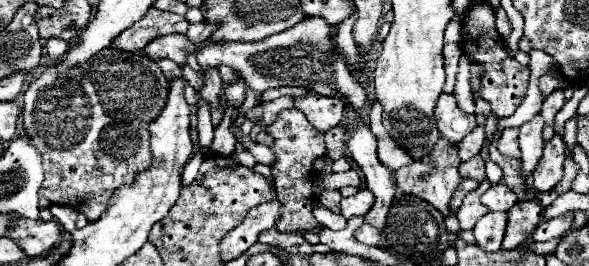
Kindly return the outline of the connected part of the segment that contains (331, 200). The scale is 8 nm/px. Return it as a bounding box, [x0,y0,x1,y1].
[318,190,342,212]

